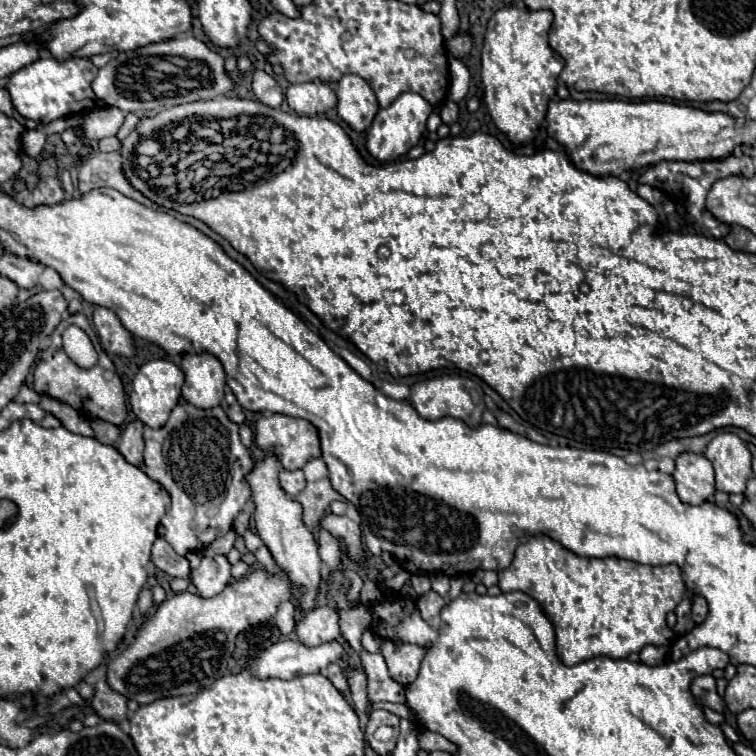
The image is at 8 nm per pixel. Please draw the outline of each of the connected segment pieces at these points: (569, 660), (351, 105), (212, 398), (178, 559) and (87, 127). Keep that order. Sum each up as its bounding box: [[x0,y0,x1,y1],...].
[[499,535,685,665],[337,75,379,131],[181,353,225,409],[151,537,189,579],[81,107,125,141]]

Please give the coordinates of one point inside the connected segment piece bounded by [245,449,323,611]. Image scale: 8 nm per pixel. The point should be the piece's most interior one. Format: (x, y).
(278, 521)

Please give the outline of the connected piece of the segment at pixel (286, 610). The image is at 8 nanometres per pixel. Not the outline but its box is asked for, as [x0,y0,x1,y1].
[275,601,295,635]

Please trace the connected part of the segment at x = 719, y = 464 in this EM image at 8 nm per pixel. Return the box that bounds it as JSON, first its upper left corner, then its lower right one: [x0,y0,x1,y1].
[705,433,751,493]

